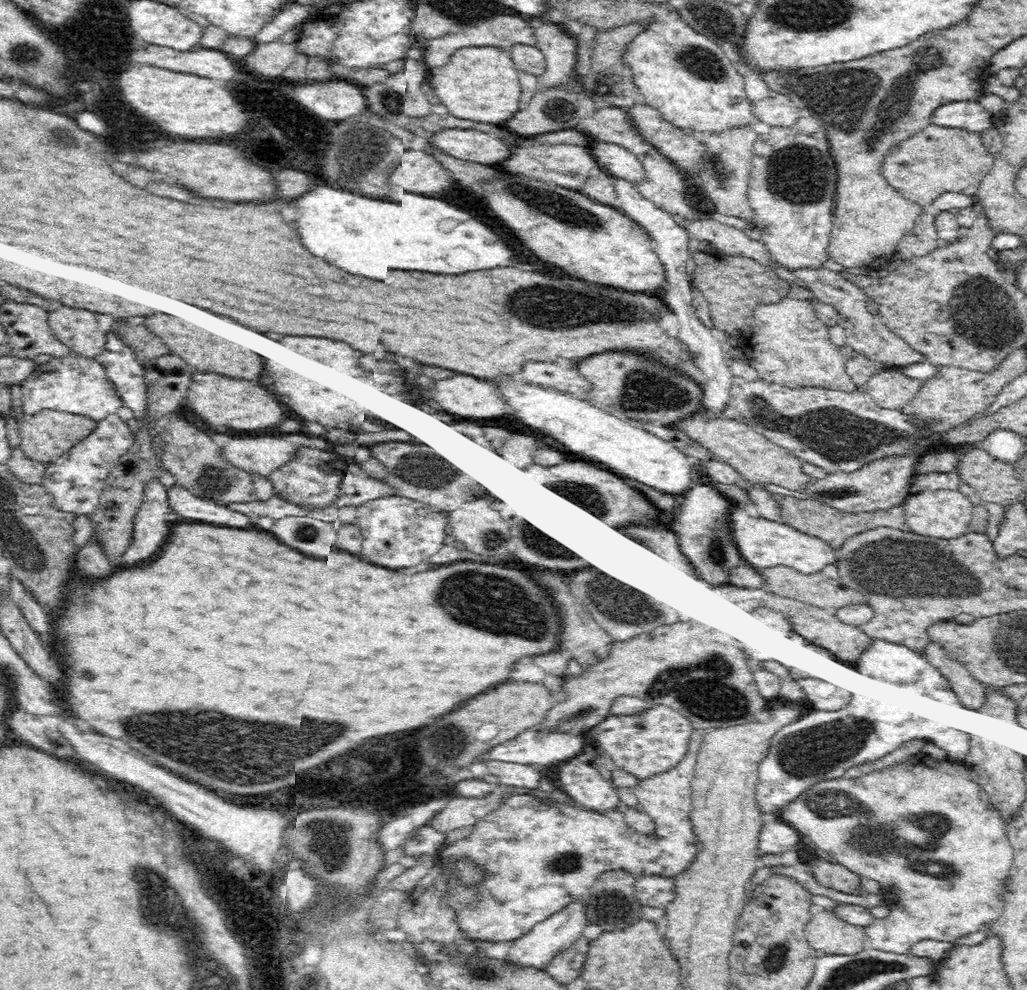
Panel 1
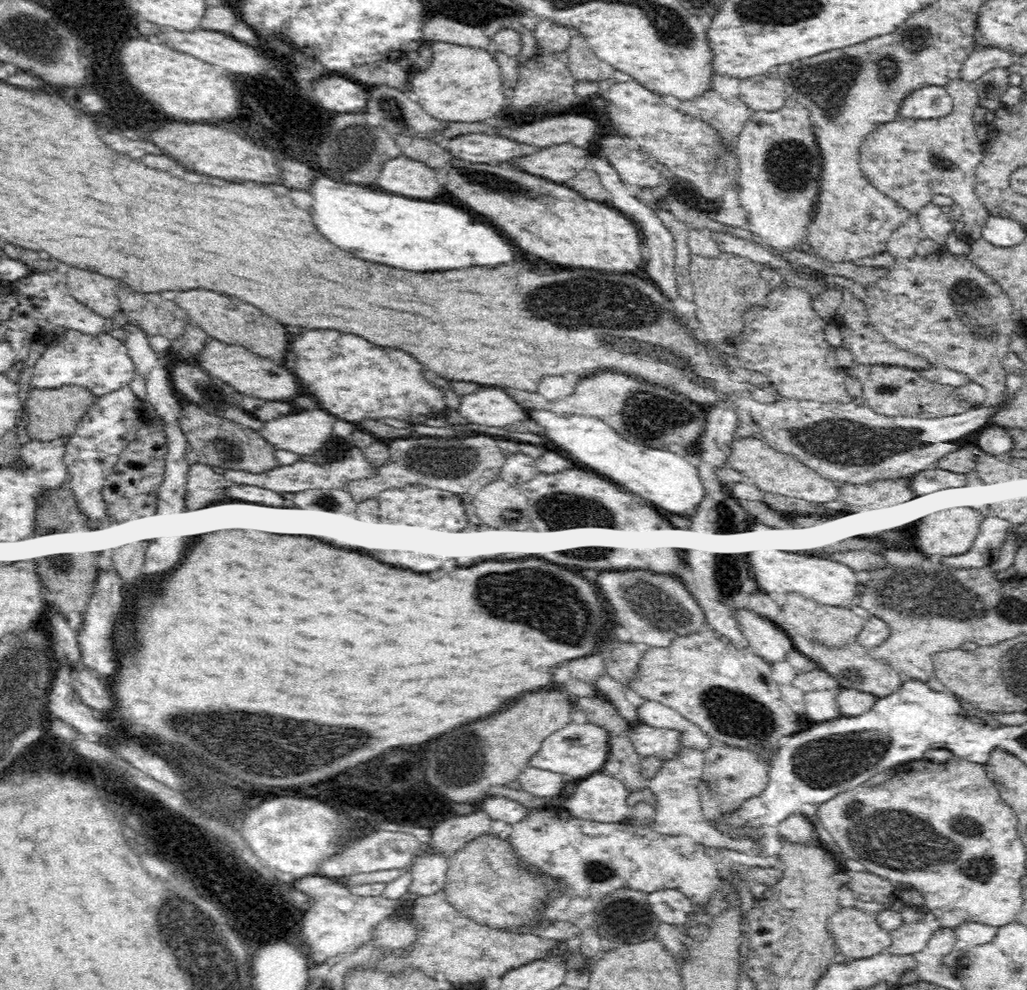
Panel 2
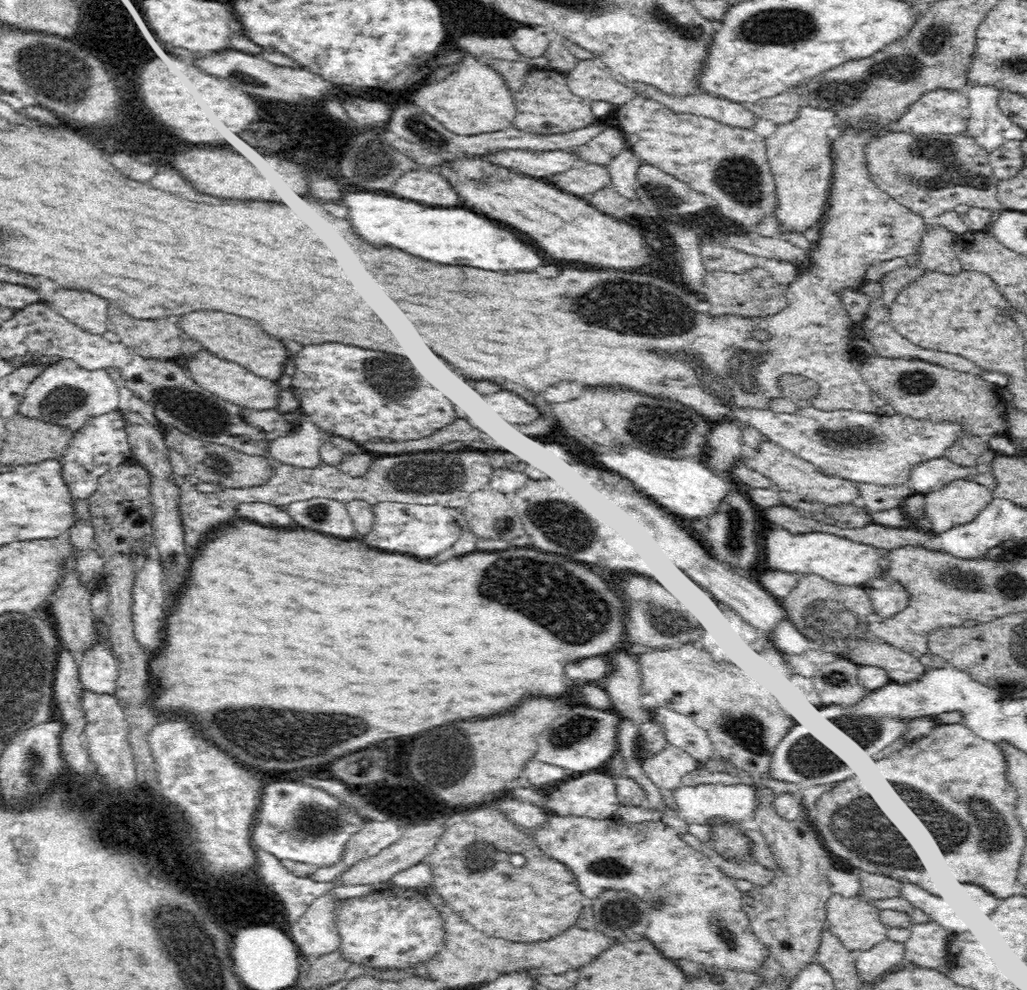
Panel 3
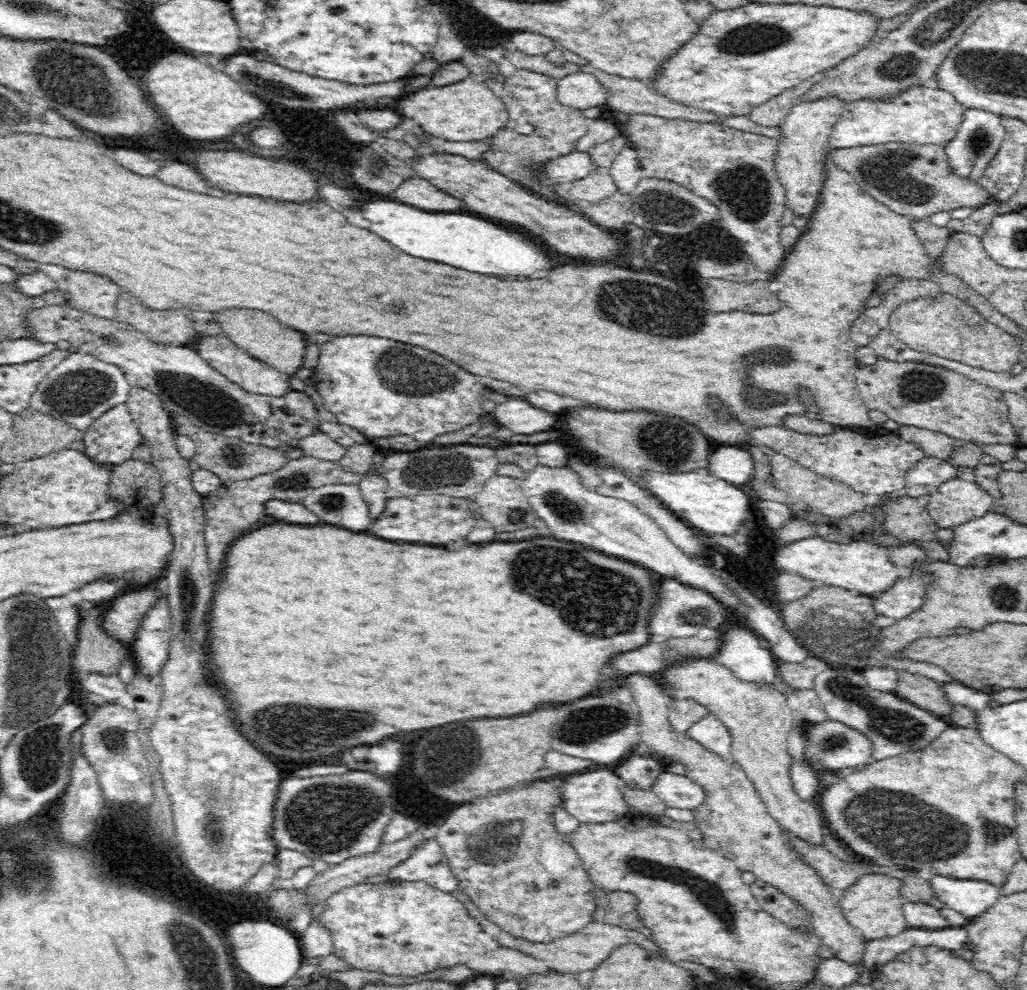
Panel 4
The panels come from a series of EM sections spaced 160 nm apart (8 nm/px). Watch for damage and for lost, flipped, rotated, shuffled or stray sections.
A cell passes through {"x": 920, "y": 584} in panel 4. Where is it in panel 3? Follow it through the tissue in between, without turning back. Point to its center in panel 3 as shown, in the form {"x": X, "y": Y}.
{"x": 889, "y": 601}

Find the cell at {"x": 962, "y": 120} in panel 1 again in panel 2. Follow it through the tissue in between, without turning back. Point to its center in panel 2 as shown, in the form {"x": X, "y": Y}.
{"x": 931, "y": 103}

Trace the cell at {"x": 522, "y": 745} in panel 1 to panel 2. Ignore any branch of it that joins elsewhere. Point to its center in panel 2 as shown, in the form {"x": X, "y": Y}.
{"x": 577, "y": 749}

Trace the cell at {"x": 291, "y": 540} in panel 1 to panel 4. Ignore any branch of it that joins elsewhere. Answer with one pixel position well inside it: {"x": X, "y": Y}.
{"x": 341, "y": 505}

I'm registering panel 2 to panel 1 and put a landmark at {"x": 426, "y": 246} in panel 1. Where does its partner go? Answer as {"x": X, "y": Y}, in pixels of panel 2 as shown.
{"x": 413, "y": 251}

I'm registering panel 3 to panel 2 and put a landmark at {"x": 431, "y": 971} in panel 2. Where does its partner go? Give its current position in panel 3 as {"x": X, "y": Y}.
{"x": 418, "y": 966}

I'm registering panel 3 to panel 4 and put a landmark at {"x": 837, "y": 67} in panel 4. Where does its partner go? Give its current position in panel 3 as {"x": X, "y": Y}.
{"x": 845, "y": 60}

